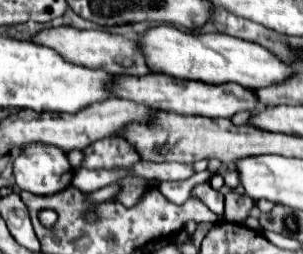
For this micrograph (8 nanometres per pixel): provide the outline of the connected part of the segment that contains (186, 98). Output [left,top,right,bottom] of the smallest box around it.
[116,73,264,119]

